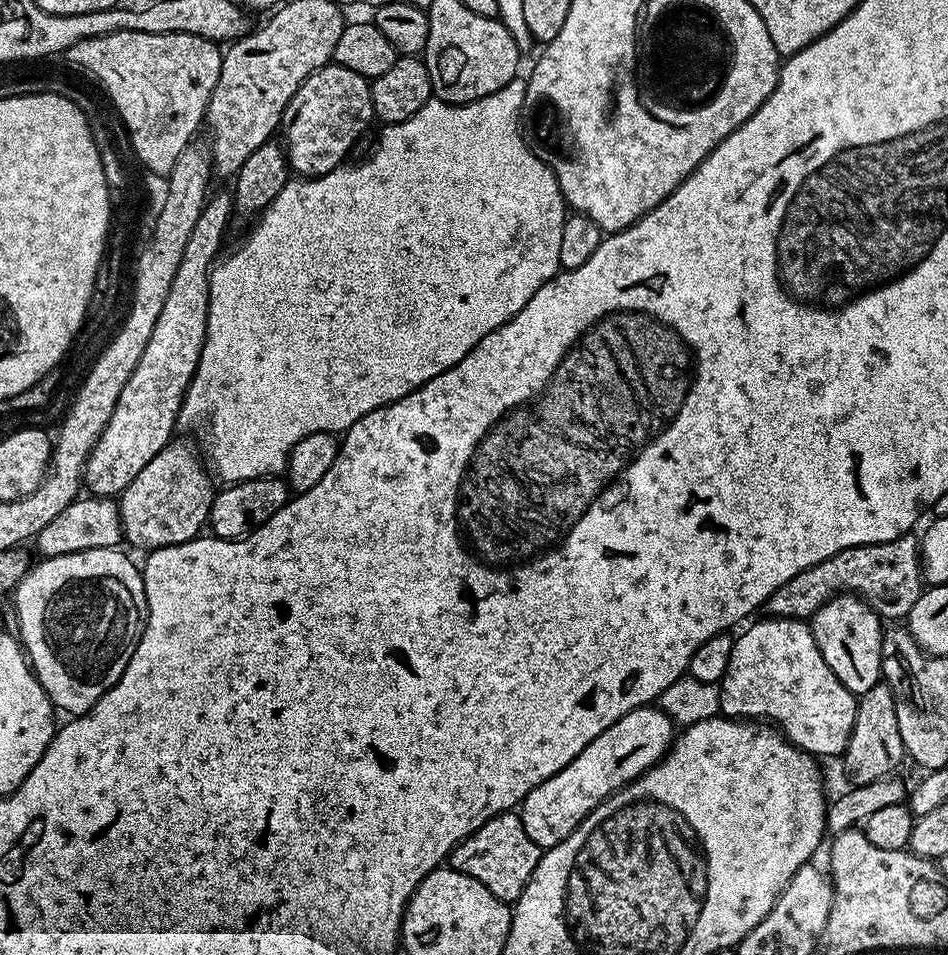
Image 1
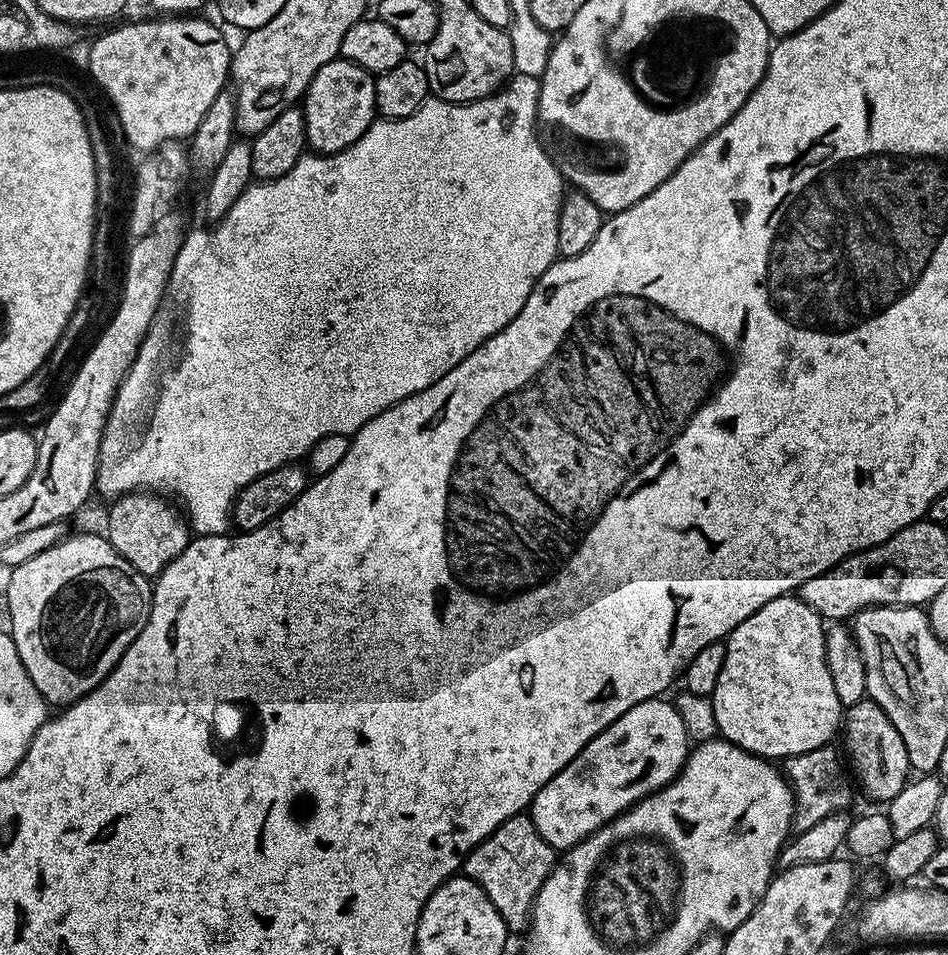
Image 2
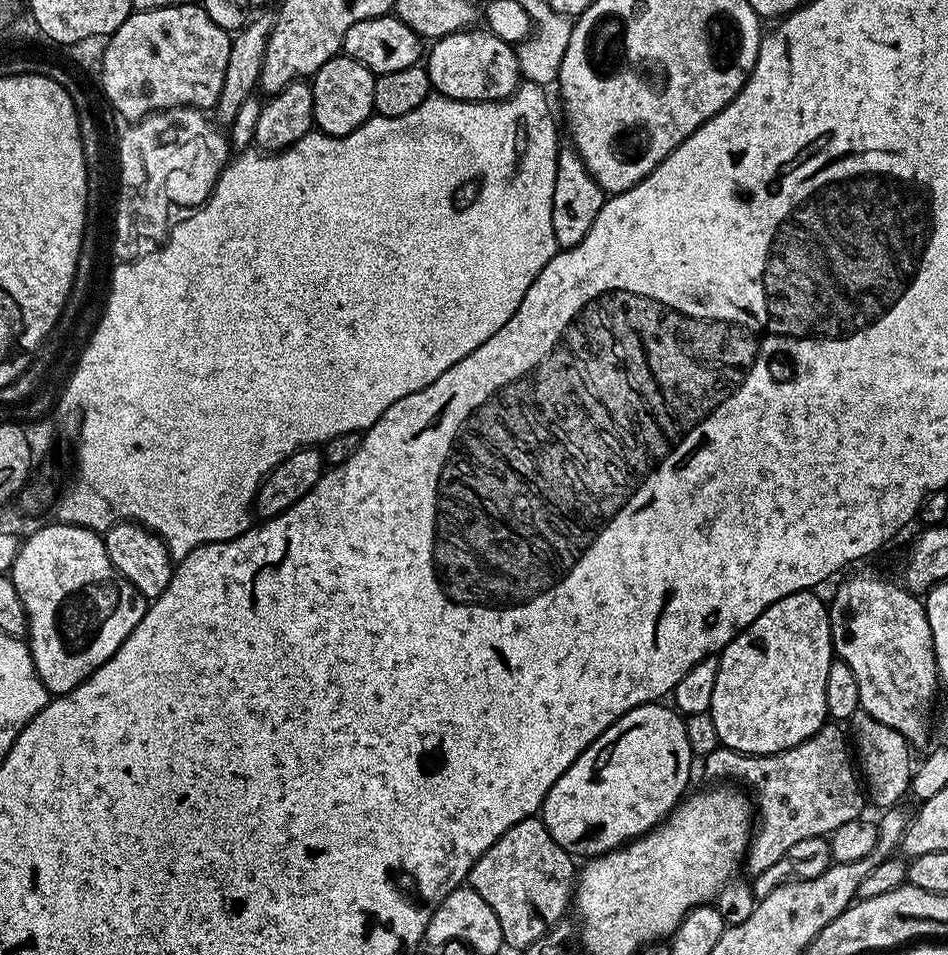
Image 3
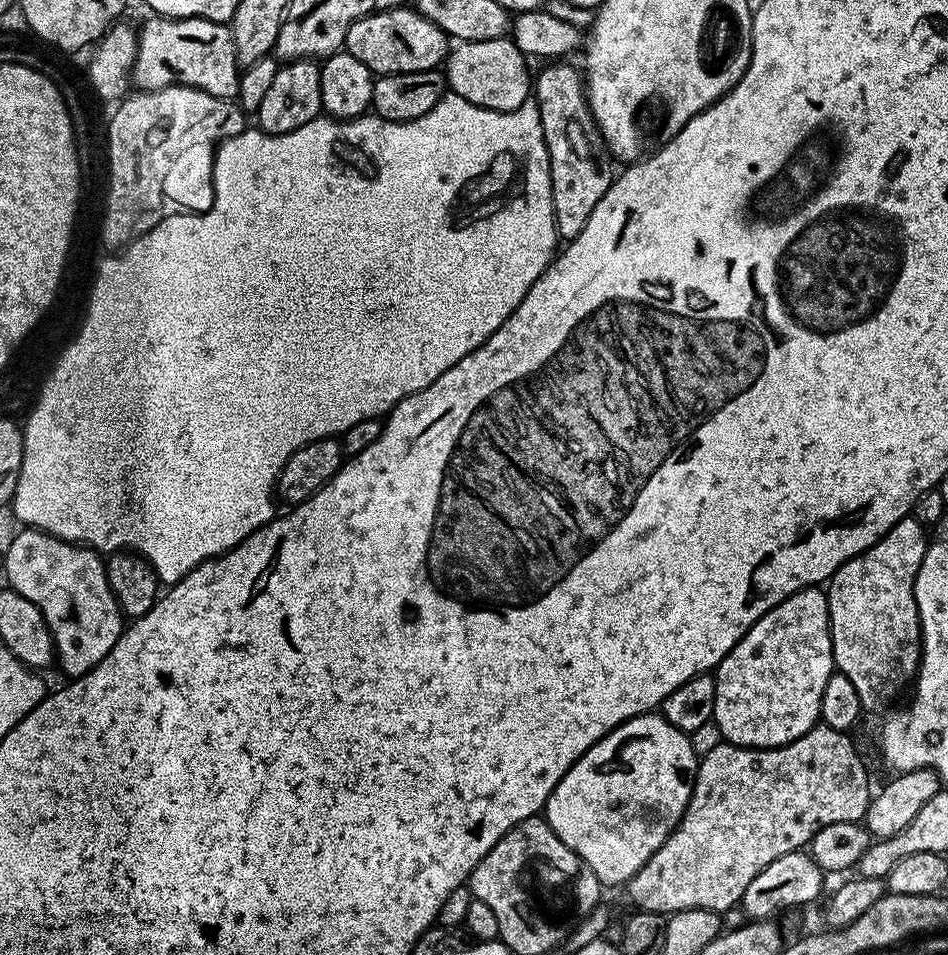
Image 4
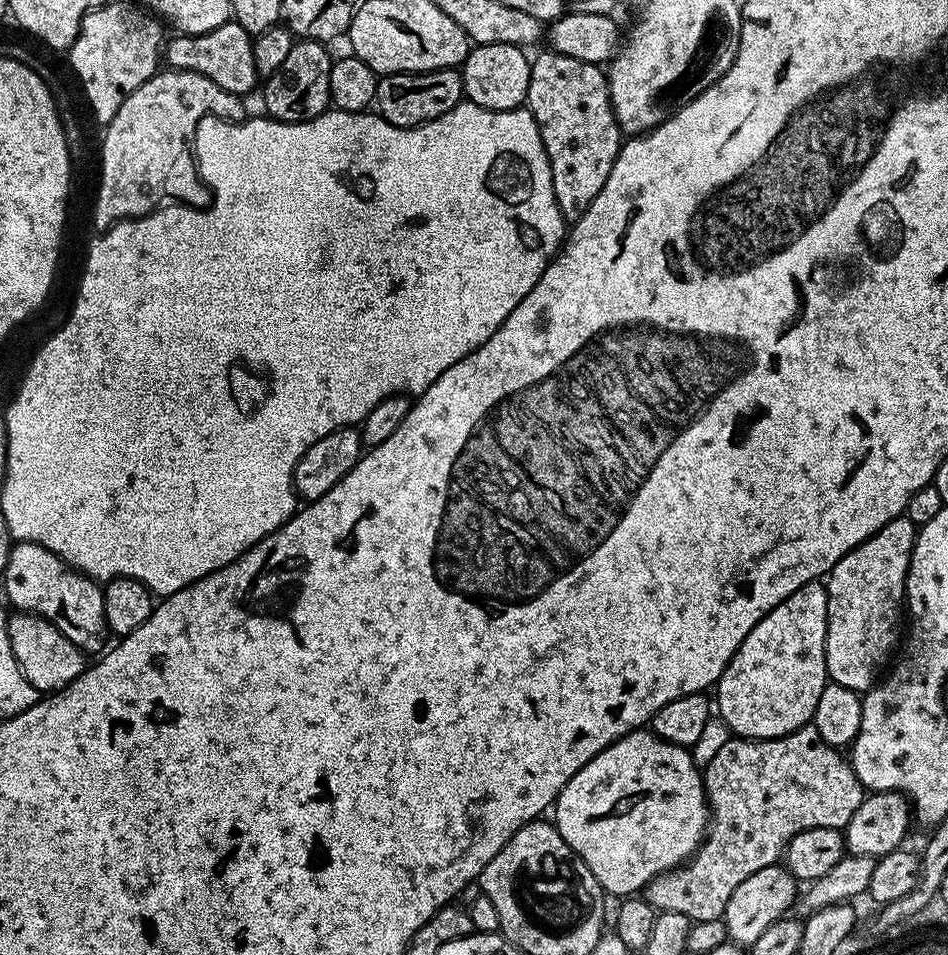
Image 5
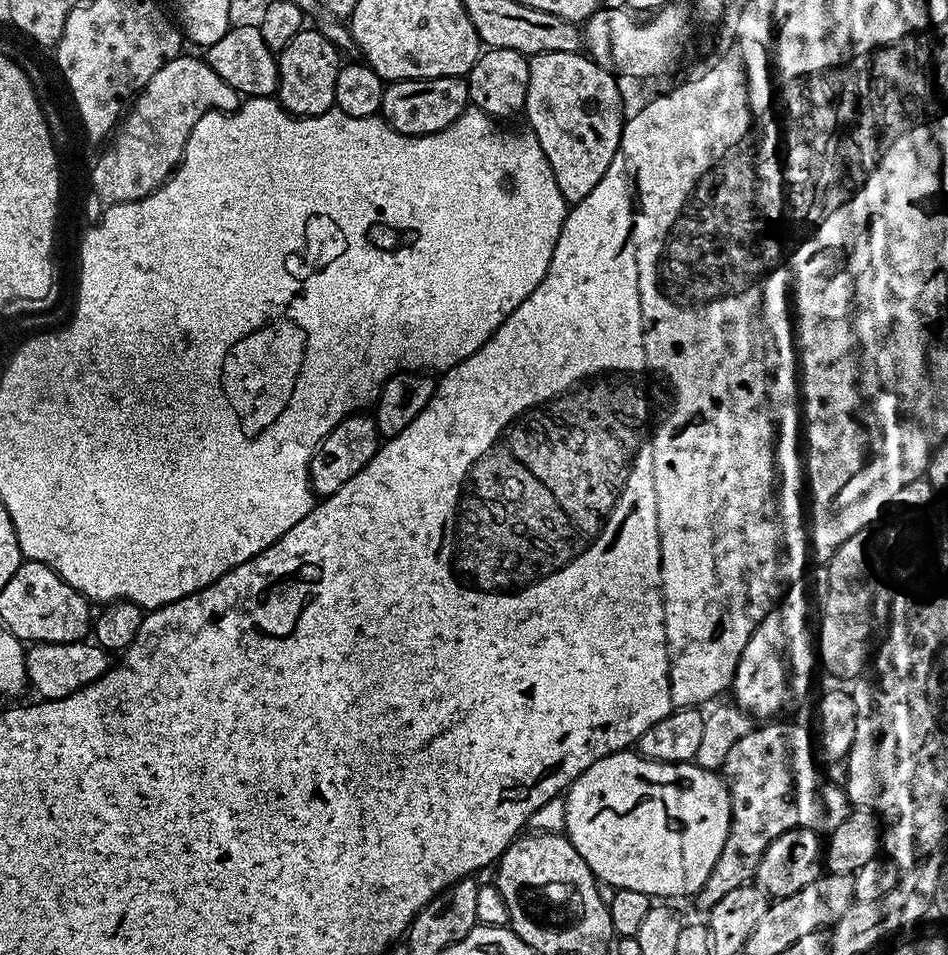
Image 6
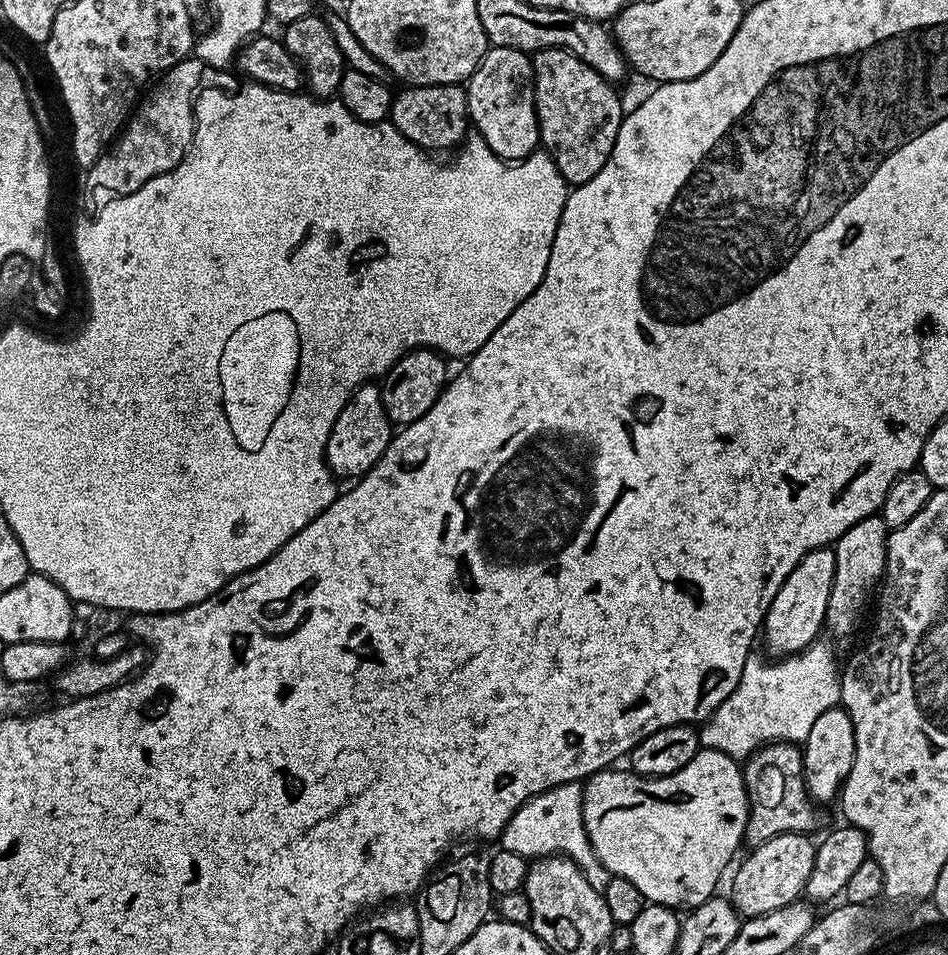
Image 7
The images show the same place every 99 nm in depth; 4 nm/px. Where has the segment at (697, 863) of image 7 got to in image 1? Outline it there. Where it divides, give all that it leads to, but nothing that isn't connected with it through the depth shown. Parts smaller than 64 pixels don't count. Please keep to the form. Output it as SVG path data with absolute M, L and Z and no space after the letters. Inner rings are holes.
M656 706L630 710L618 722L614 722L574 762L570 762L558 774L530 790L518 815L526 834L542 850L553 848L586 819L596 807L612 793L637 780L643 772L649 772L668 753L674 739L674 722Z

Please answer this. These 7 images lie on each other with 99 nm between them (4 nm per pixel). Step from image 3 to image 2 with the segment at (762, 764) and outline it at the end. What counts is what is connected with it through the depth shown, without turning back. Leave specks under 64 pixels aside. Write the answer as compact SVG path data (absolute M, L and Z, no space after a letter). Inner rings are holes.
M823 744L818 750L789 756L783 761L782 771L788 777L792 792L796 796L794 828L797 833L810 830L814 822L822 822L822 818L830 818L830 814L843 812L849 807L847 804L852 800L854 784L850 779L850 772L845 761L840 761L840 756L834 749L832 744Z

